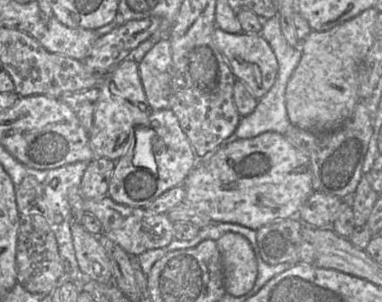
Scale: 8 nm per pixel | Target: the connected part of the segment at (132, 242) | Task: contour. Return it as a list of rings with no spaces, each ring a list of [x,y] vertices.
[[[108,196],[87,199],[84,202],[86,213],[94,215],[101,222],[102,236],[122,247],[130,255],[137,257],[145,251],[163,248],[174,238],[174,223],[166,214],[154,213],[145,207],[131,207],[116,203]]]

